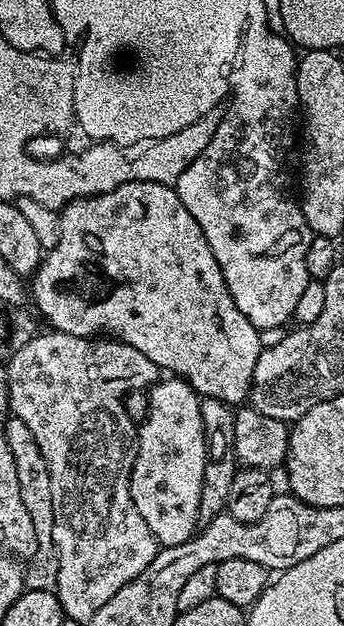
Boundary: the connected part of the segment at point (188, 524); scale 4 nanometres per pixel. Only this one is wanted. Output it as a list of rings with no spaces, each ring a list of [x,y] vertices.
[[[179,378],[161,379],[152,385],[147,395],[147,419],[138,428],[136,461],[130,478],[130,498],[134,498],[134,506],[138,506],[138,514],[142,514],[146,526],[150,526],[150,534],[155,538],[157,545],[169,548],[191,540],[201,523],[199,506],[202,498],[202,480],[208,461],[208,447],[200,409],[202,398],[190,387],[187,380]]]

